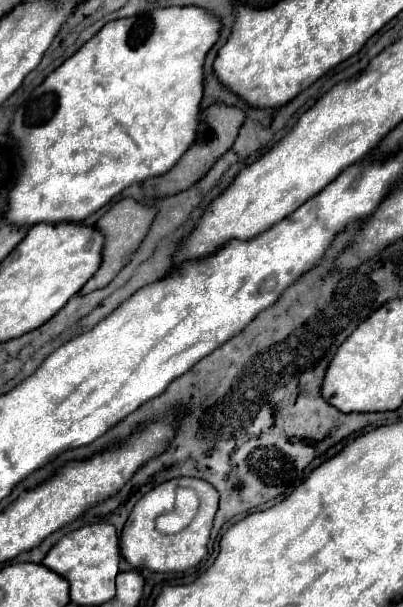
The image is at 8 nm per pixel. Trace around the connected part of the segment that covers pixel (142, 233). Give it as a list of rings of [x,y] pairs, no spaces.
[[[126,197],[126,199],[118,201],[116,205],[112,205],[112,209],[96,223],[96,227],[100,227],[100,231],[102,231],[104,237],[106,237],[102,265],[100,265],[100,269],[94,273],[94,277],[82,287],[80,295],[86,295],[86,293],[92,293],[92,291],[96,291],[96,289],[106,287],[106,285],[120,273],[120,269],[130,261],[132,253],[138,249],[138,245],[140,245],[140,243],[144,241],[144,237],[148,235],[150,225],[152,225],[156,213],[158,213],[156,207],[142,205],[142,203],[138,203],[136,199],[132,199],[132,197]]]

